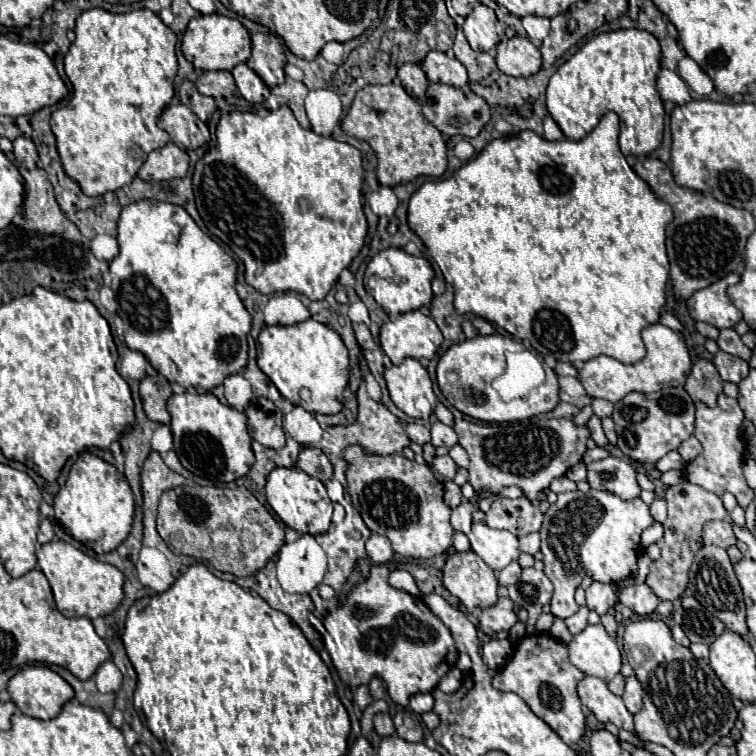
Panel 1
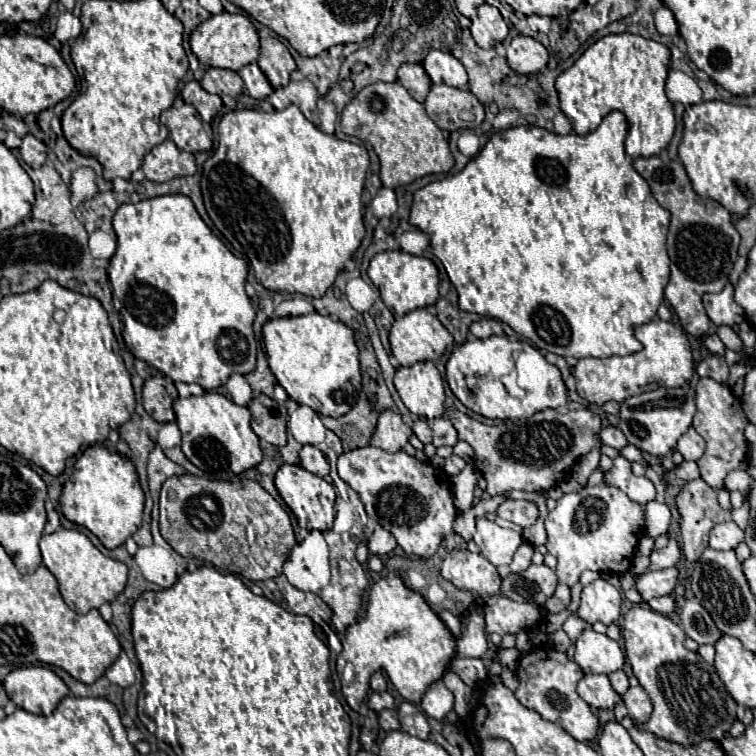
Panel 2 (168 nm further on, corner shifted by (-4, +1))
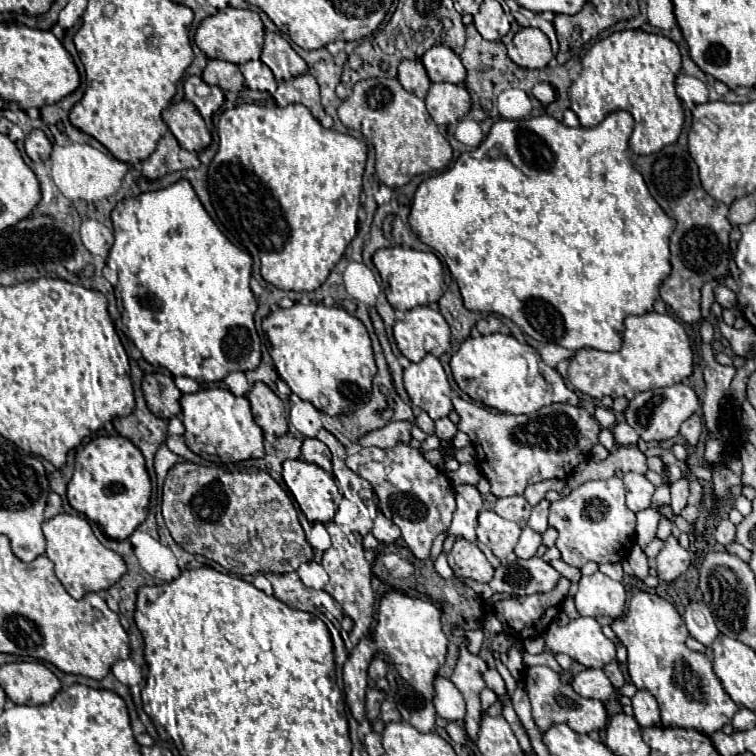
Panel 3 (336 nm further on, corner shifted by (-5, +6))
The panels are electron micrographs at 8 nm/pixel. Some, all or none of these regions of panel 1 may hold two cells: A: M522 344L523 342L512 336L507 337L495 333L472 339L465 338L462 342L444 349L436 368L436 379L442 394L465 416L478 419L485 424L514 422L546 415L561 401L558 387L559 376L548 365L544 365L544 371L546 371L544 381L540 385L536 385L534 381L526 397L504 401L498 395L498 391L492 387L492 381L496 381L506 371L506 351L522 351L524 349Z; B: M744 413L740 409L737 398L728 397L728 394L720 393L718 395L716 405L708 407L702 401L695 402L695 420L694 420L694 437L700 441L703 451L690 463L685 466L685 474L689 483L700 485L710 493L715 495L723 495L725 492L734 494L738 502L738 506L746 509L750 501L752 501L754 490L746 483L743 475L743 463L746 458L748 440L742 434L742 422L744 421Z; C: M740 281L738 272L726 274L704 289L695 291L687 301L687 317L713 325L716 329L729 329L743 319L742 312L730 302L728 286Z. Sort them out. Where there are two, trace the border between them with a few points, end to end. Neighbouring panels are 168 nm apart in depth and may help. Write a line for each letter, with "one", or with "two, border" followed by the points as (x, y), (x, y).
A: one
B: one
C: one

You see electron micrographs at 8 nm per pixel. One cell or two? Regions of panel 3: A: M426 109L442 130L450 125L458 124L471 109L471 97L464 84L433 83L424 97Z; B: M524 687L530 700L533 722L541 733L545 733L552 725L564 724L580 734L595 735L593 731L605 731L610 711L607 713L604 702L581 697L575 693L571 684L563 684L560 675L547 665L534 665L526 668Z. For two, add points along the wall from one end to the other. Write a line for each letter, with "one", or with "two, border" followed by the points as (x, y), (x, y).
A: one
B: one

